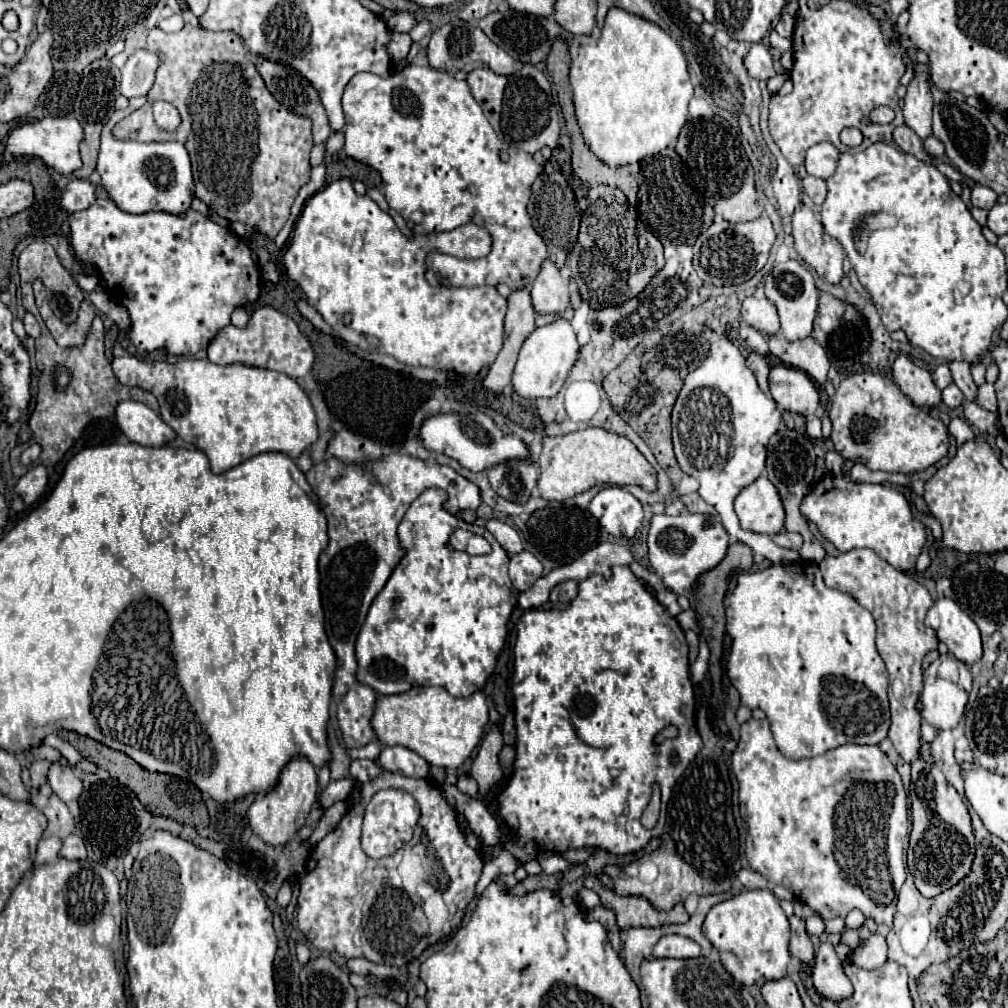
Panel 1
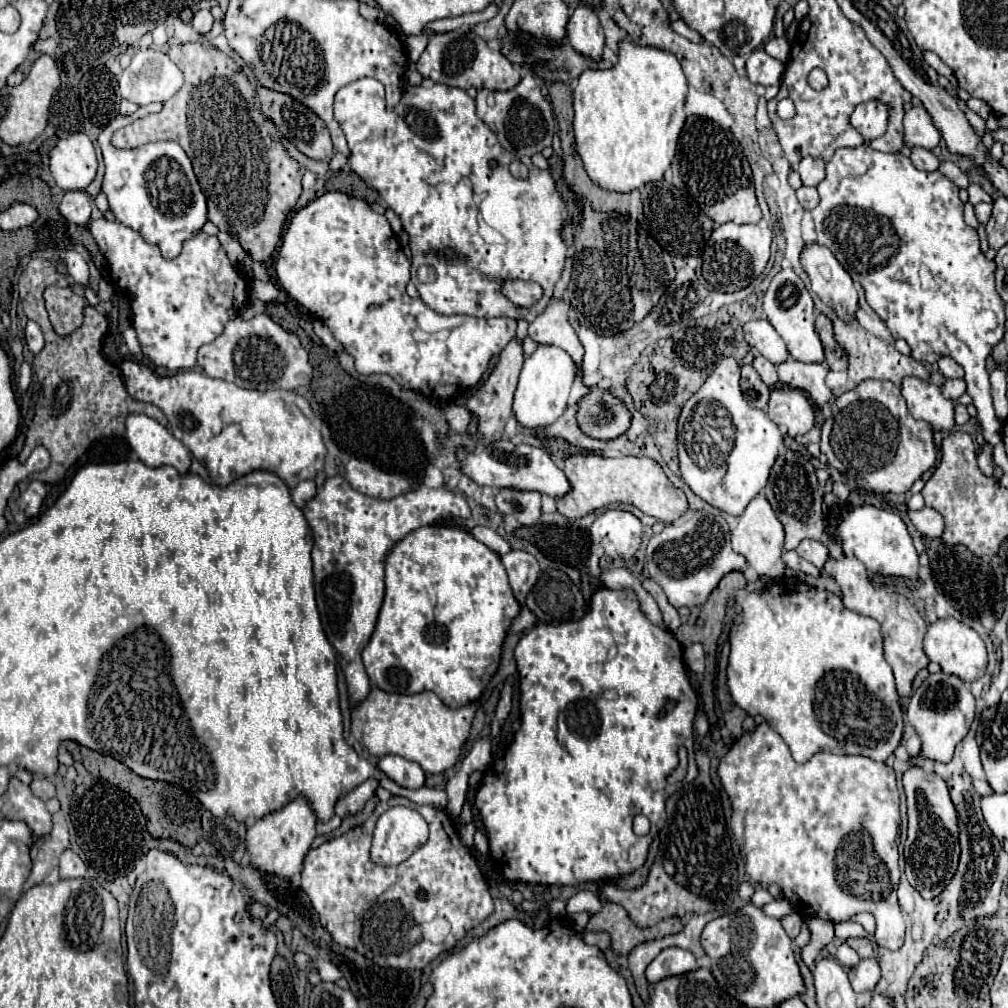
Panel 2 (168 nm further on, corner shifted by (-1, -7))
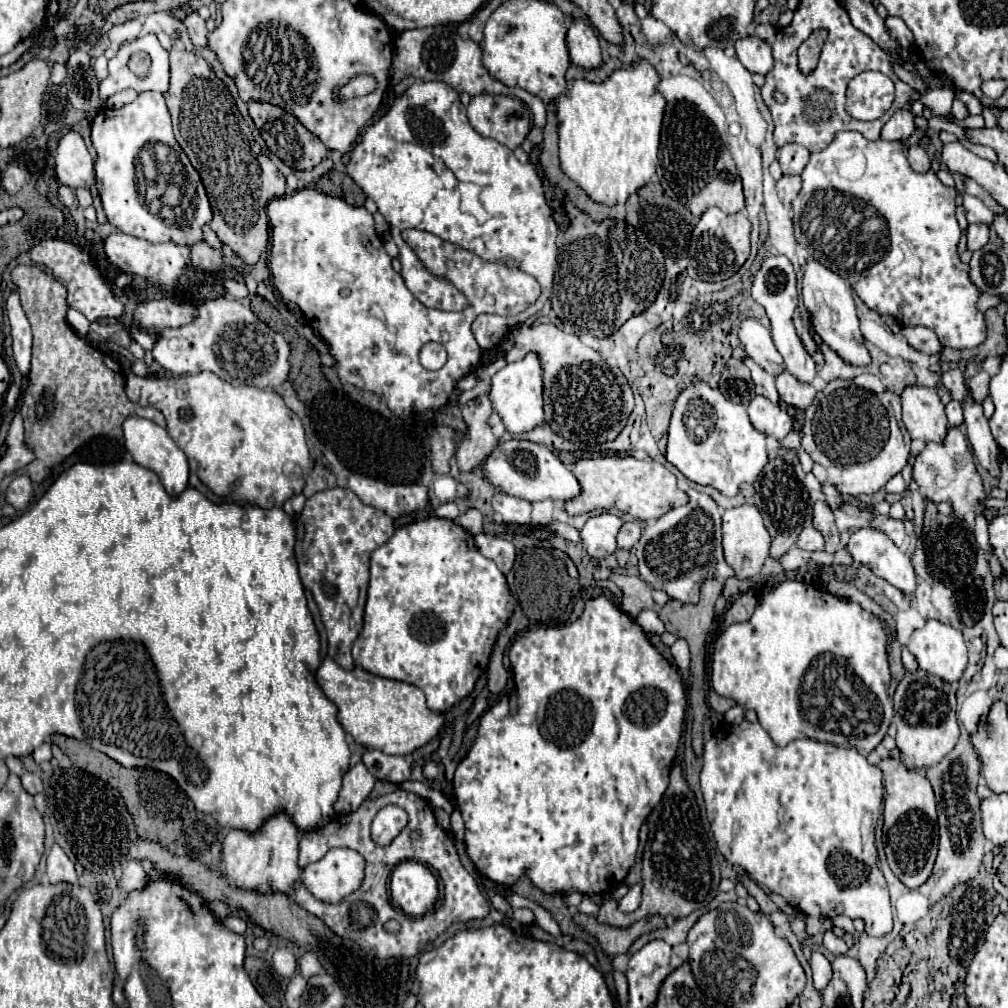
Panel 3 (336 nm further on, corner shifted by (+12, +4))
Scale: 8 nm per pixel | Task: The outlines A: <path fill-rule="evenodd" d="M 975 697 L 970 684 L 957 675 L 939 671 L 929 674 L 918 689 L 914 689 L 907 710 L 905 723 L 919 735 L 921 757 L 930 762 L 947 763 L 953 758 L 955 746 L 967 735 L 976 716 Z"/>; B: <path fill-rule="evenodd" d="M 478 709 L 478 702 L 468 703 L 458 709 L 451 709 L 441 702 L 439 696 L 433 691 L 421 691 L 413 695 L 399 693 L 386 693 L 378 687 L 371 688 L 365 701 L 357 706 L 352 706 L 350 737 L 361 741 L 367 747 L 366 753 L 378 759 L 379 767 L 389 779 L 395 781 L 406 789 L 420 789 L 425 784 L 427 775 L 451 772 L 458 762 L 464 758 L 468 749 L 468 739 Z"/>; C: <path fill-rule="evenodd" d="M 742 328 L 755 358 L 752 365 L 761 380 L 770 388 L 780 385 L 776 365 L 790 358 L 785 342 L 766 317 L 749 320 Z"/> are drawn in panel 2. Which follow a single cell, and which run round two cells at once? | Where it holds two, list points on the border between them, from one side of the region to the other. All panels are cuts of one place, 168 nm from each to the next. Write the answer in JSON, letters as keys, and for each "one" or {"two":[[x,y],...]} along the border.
{"A":"one","B":{"two":[[379,758],[389,753],[398,754],[409,760],[414,760],[426,775]]},"C":{"two":[[752,350],[757,350],[775,365]]}}

